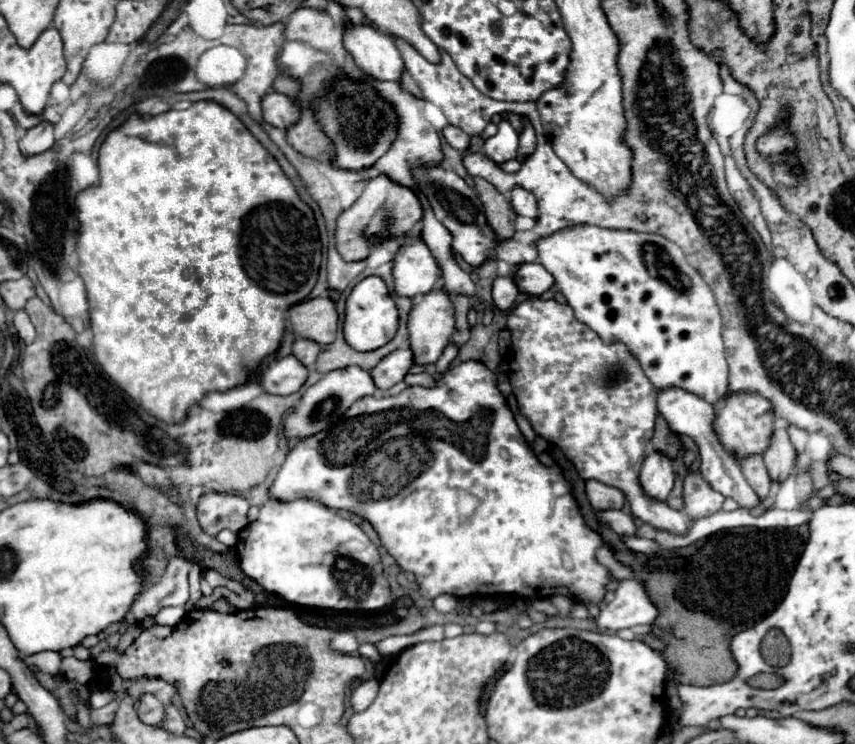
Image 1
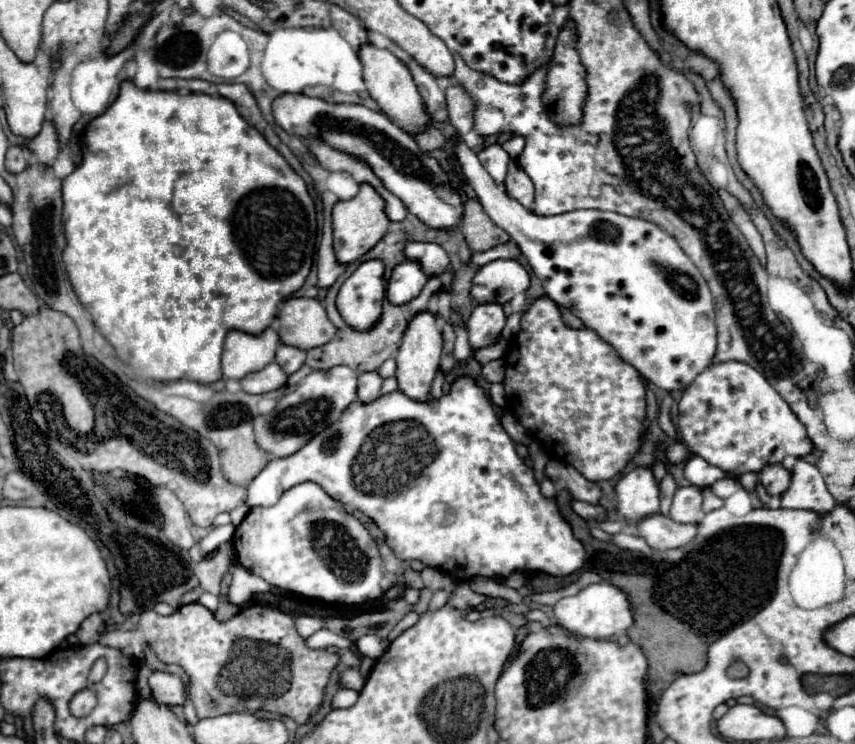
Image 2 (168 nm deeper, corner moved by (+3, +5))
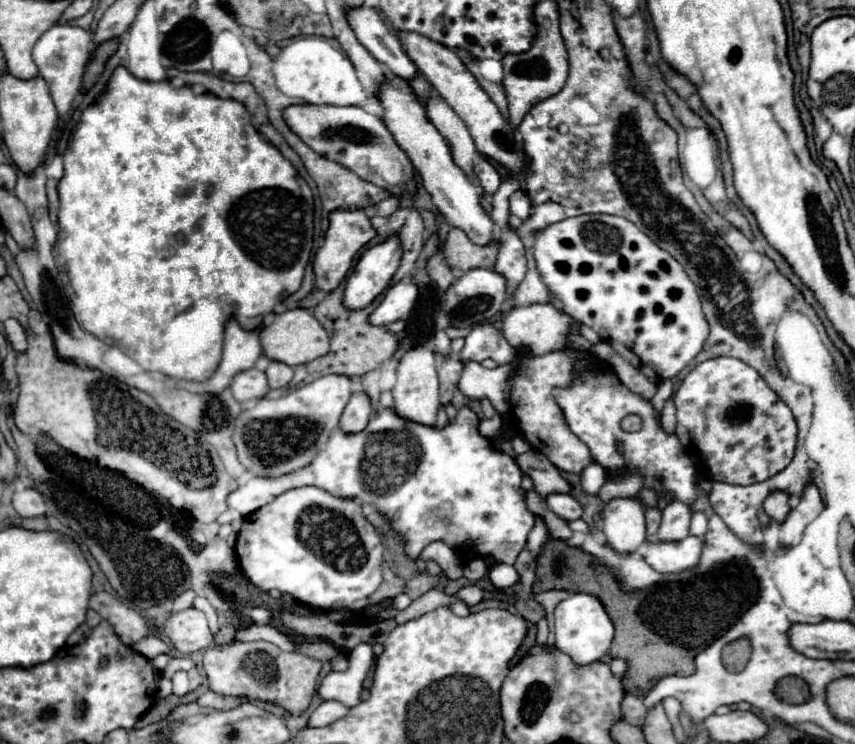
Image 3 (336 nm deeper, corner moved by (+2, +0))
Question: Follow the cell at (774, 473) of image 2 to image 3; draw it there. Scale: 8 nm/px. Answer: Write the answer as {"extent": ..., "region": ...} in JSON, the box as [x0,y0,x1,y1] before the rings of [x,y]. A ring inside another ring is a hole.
{"extent":[763,491,789,523],"region":[[[773,491],[765,503],[763,503],[763,511],[777,523],[783,523],[789,515],[789,495],[783,491]]]}

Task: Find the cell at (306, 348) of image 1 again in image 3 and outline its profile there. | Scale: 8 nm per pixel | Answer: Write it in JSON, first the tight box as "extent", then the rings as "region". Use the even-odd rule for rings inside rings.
{"extent":[265,361,293,389],"region":[[[271,361],[269,367],[265,369],[265,375],[267,375],[269,387],[279,389],[279,387],[285,387],[293,379],[293,367],[277,363],[277,361]]]}

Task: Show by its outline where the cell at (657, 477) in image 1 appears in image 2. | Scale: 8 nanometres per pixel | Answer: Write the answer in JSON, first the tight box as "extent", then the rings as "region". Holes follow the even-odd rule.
{"extent":[616,468,660,522],"region":[[[634,468],[624,474],[616,486],[618,512],[630,522],[638,522],[644,516],[658,512],[660,508],[660,484],[650,468]]]}

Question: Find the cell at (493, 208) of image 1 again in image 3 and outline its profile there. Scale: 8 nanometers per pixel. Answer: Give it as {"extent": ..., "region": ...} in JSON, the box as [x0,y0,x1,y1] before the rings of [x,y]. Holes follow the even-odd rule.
{"extent":[441,229,499,271],"region":[[[451,229],[443,241],[441,253],[443,253],[443,261],[451,269],[469,271],[475,267],[491,269],[495,265],[495,259],[497,259],[497,249],[499,249],[497,241],[481,247],[481,245],[471,243],[463,231]]]}

